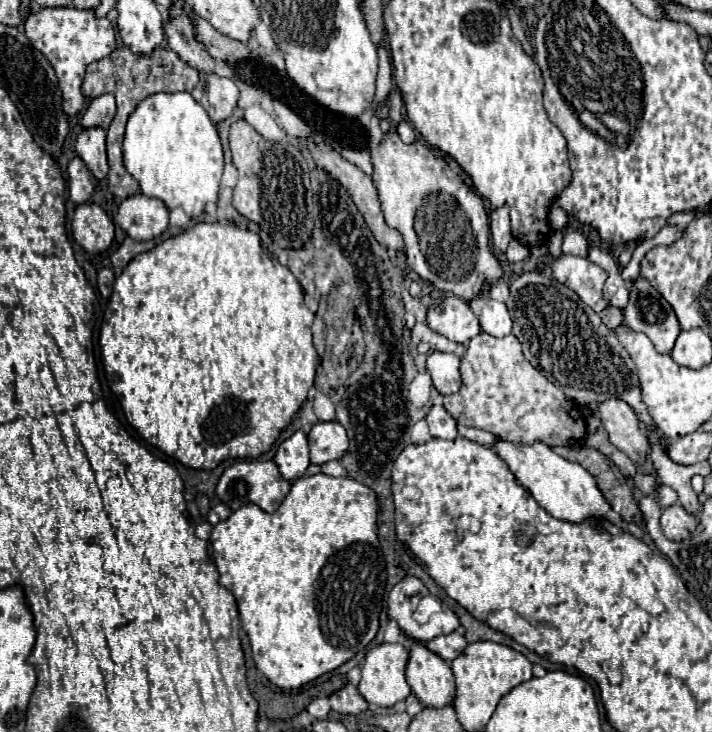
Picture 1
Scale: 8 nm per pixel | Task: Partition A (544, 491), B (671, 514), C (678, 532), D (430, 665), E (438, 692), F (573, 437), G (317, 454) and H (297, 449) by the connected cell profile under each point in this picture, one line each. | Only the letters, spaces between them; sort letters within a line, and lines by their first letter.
A
B C
D E
F
G
H

